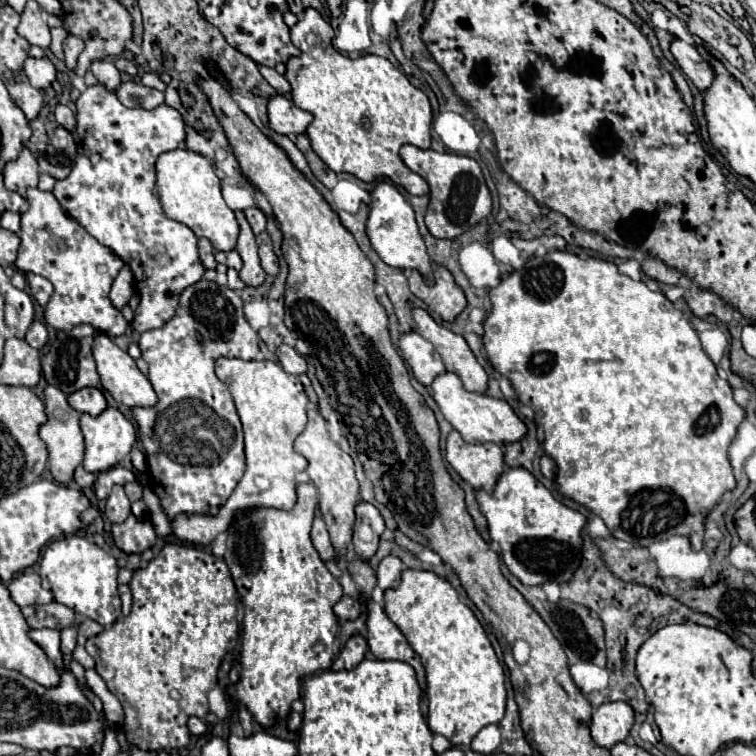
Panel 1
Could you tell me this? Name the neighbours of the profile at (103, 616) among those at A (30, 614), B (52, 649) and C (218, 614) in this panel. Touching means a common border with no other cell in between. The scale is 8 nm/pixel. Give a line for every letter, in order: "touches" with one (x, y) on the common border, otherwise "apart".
A: touches (65, 605)
B: apart
C: touches (113, 622)

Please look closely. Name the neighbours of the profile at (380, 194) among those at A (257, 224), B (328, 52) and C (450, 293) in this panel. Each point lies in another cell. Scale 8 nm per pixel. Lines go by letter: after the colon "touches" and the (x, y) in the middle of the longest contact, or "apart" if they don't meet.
A: apart
B: touches (388, 180)
C: touches (422, 275)

